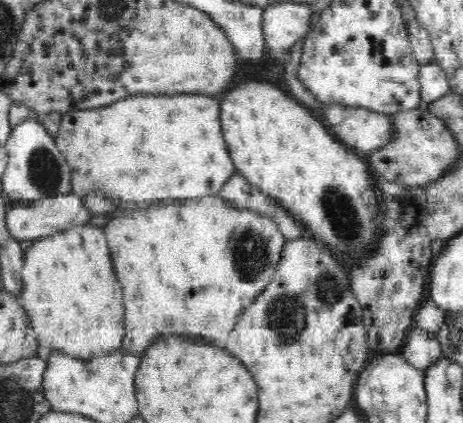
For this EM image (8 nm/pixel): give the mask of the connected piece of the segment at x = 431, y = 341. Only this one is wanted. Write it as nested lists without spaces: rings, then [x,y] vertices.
[[[417,327],[407,334],[407,341],[401,354],[409,365],[422,370],[440,361],[444,355],[440,341],[434,335]]]

